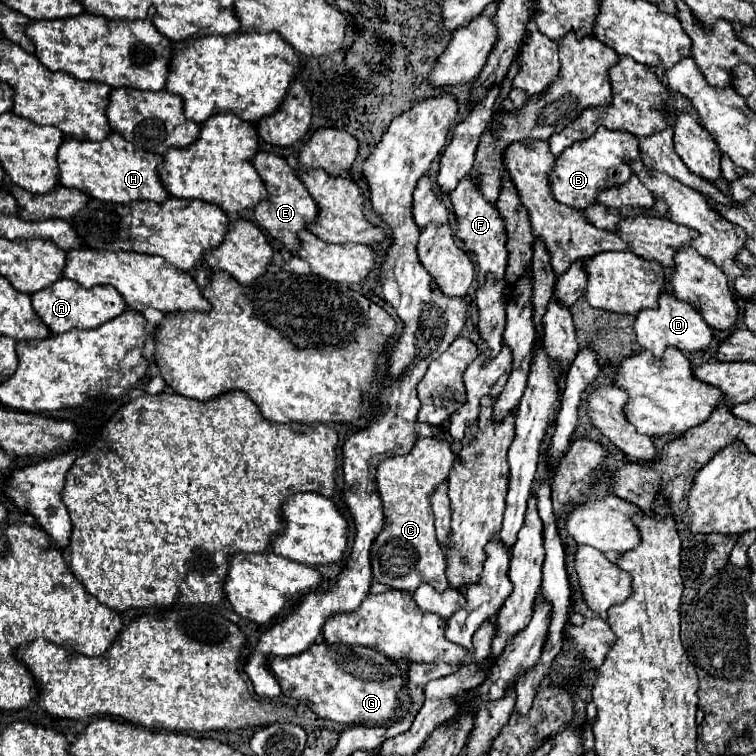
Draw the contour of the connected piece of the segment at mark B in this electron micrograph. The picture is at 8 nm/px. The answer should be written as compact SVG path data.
M597 128L591 138L575 142L555 160L553 172L549 176L555 200L575 208L589 208L597 202L597 192L625 184L625 180L633 176L629 160L641 160L637 136L629 136L629 132L611 132L607 128Z

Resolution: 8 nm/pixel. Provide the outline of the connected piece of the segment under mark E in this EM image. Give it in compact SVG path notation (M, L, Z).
M257 152L251 162L253 162L255 170L259 172L259 176L263 178L263 182L267 186L267 192L269 192L269 198L255 208L255 220L263 230L267 230L287 250L295 252L297 244L301 244L301 240L297 240L297 232L307 228L319 216L317 202L309 196L307 188L301 184L299 176L287 164L285 158L277 156L277 154L271 154L271 152Z

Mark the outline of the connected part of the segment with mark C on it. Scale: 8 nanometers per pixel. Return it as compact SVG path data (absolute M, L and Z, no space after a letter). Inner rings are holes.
M421 438L417 440L417 444L413 446L409 454L393 456L379 464L375 480L377 480L377 490L385 508L385 526L371 548L371 568L377 582L393 586L397 590L409 590L409 592L415 592L423 582L431 584L437 592L445 592L449 588L447 576L445 576L445 554L435 536L433 510L429 504L429 496L433 494L433 488L437 488L437 484L447 482L449 472L453 464L457 462L459 462L459 456L451 450L449 442L439 438Z

